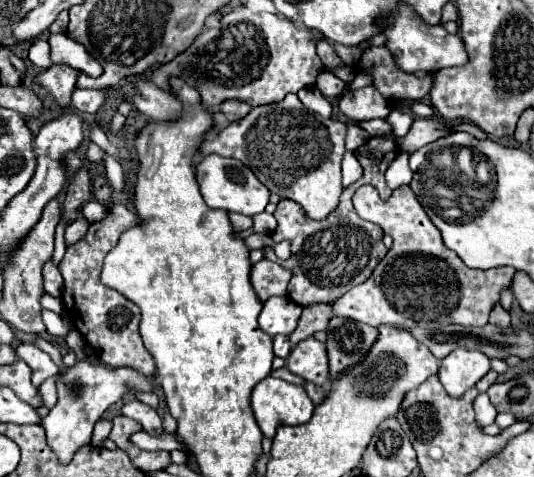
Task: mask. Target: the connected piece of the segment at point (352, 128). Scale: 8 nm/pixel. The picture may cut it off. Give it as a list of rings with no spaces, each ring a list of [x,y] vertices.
[[[348,122],[348,134],[346,134],[346,150],[354,152],[356,148],[360,148],[360,144],[364,144],[368,140],[368,132],[364,132],[364,128],[360,128],[354,122]]]

